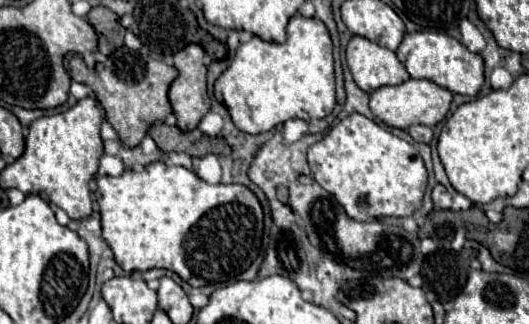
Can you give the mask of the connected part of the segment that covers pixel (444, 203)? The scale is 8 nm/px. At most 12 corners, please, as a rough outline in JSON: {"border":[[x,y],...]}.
{"border":[[435,185],[431,201],[437,209],[451,207],[451,195],[443,185]]}

